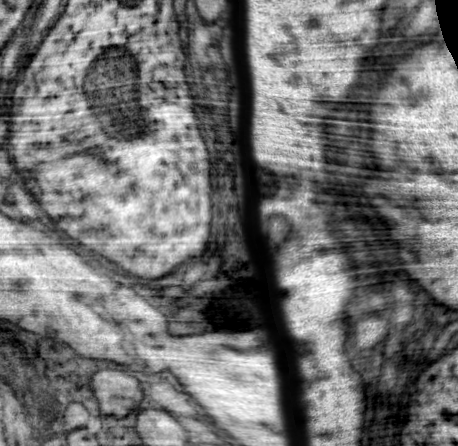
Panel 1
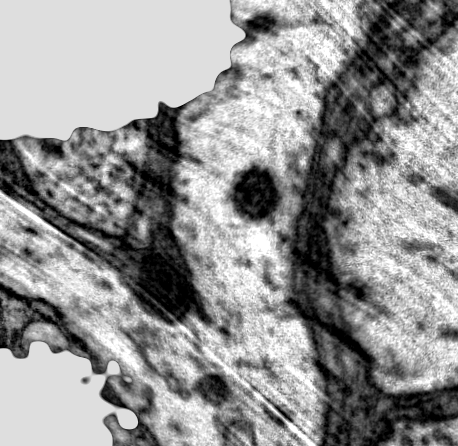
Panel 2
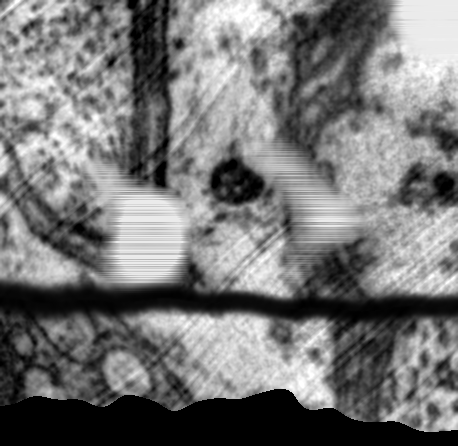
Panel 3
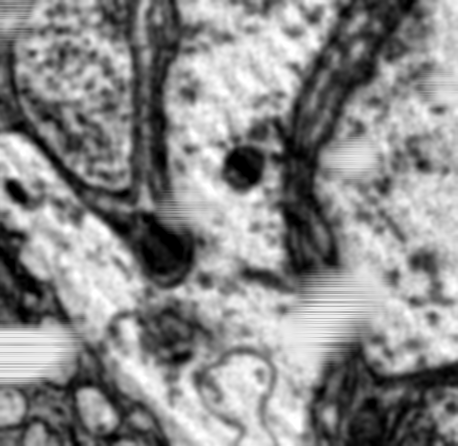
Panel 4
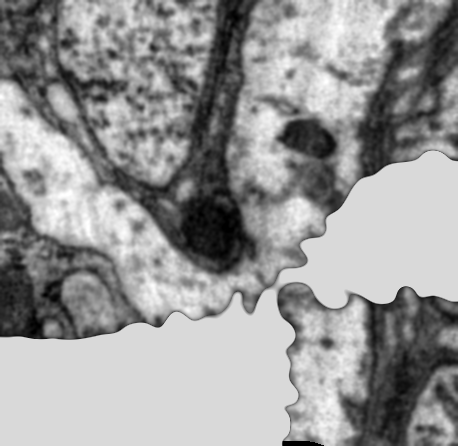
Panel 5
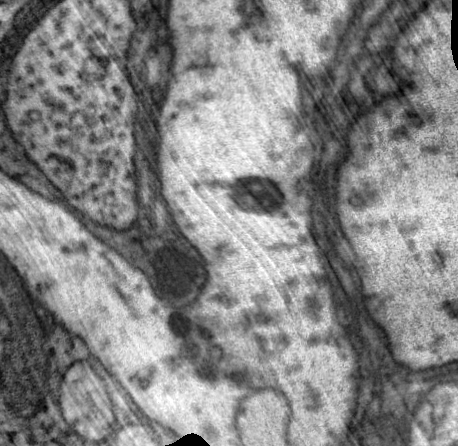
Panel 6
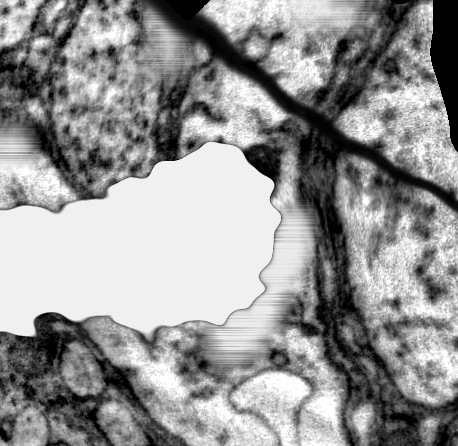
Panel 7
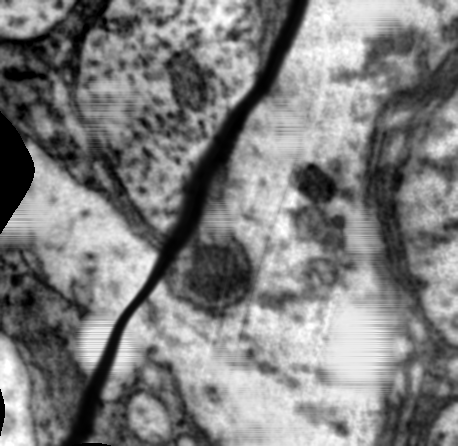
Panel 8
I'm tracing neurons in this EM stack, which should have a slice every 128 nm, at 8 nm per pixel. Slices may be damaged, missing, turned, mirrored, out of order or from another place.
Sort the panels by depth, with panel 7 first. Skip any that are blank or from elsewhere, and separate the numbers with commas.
7, 4, 6, 2, 3, 5, 8, 1

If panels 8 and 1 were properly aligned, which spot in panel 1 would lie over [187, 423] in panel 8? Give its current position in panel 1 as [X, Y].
[205, 436]

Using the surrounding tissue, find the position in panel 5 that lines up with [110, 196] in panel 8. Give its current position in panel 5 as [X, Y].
[80, 140]

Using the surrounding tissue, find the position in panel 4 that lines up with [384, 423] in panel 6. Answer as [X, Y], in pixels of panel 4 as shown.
[363, 415]

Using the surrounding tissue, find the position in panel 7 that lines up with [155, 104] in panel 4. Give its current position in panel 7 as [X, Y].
[178, 119]

